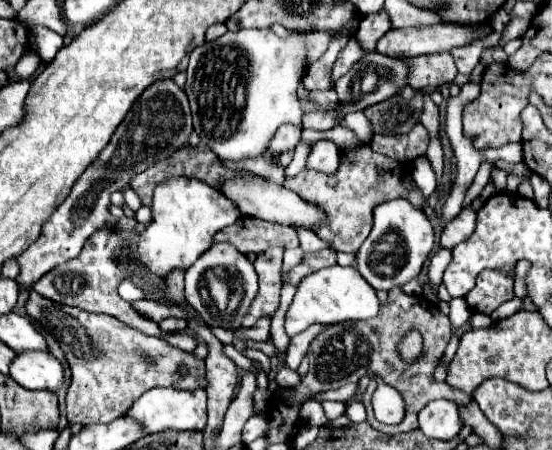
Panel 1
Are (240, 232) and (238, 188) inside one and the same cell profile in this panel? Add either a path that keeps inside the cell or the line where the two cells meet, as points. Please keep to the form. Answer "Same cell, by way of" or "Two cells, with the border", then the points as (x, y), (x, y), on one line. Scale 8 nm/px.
Two cells, with the border (242, 215), (248, 215), (251, 217), (256, 217), (265, 220), (266, 222), (278, 223), (279, 225), (286, 225), (296, 228)

